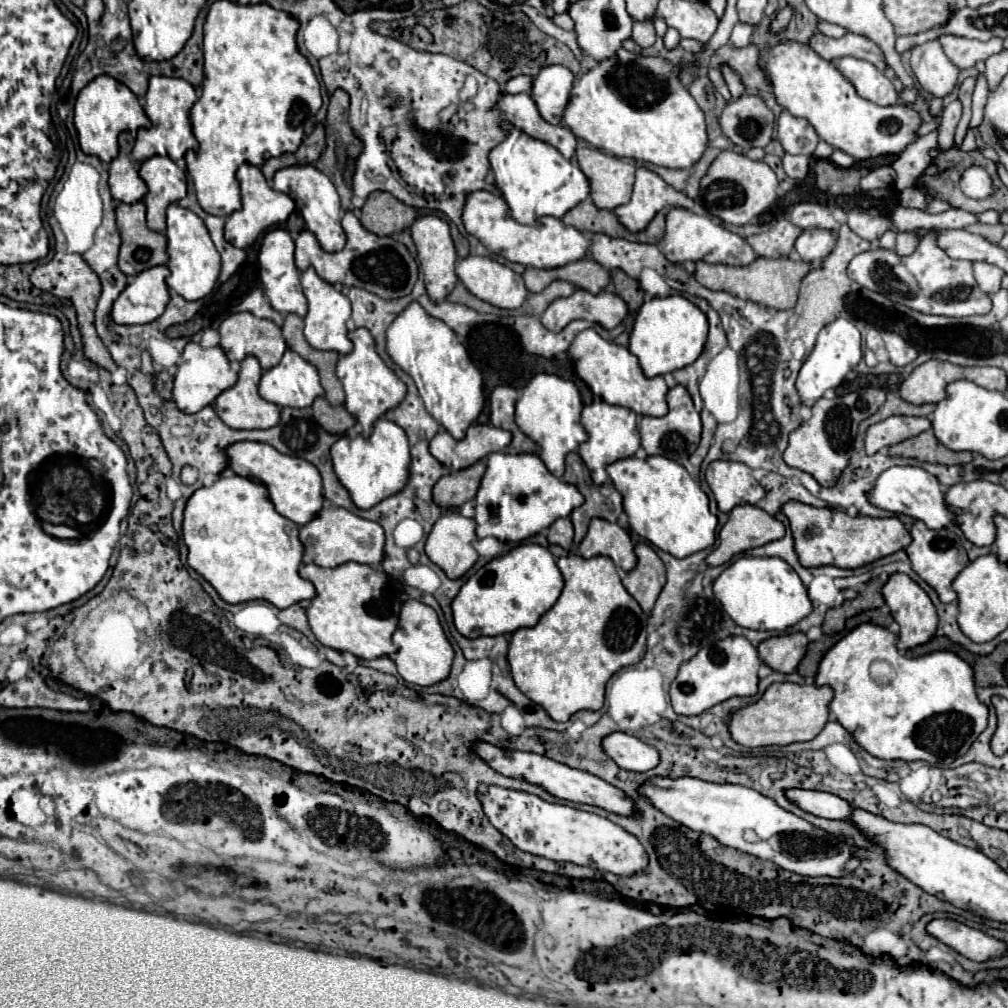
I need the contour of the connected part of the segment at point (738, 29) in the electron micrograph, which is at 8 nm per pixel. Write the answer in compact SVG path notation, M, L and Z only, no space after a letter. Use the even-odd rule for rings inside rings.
M736 23L734 25L734 31L732 31L732 45L734 47L746 47L750 43L750 37L754 33L754 27L752 25L746 25L746 23Z

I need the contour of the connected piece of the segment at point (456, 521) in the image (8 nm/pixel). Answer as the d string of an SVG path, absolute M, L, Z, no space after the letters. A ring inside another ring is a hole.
M450 511L434 523L426 539L426 555L446 573L446 577L458 579L480 557L474 543L476 521Z

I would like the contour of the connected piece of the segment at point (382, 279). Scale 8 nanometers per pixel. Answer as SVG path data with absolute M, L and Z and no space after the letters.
M348 211L342 217L342 227L346 231L348 241L346 241L346 247L336 253L324 251L318 245L318 239L308 229L300 231L300 235L296 237L296 267L300 271L314 267L316 273L332 285L342 283L342 285L350 285L350 287L352 285L364 287L366 291L372 291L384 299L408 295L412 291L412 287L418 279L418 265L404 243L400 243L394 237L378 237L378 235L366 231L360 225L354 211Z

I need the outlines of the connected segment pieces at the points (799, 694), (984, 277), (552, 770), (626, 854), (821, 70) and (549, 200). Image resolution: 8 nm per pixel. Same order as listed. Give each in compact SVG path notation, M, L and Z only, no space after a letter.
M772 683L766 693L752 705L738 709L730 715L730 735L736 743L744 747L764 747L764 745L790 745L796 741L814 739L822 727L828 723L828 703L834 691L830 687L798 685L798 683Z
M974 261L974 277L978 281L978 285L982 287L984 293L996 293L1000 289L1000 281L1004 277L1004 271L996 265L990 265L986 261Z
M474 743L478 755L492 765L498 773L508 775L508 777L520 777L526 779L528 783L540 785L544 787L548 793L552 793L558 799L564 801L574 801L574 803L588 803L588 805L596 805L608 813L616 813L616 815L624 815L624 817L634 817L636 809L634 809L634 801L630 797L624 795L622 789L606 783L604 779L588 773L588 771L580 771L580 769L572 769L568 765L556 763L544 755L536 755L536 753L520 753L520 751L506 751L506 749L498 749L494 745L488 743Z
M488 787L488 795L480 795L480 799L490 823L522 851L552 861L586 865L620 877L642 875L648 867L648 853L642 843L606 817L578 811L568 805L548 803L536 795L502 787Z
M778 43L776 47L762 51L760 67L766 69L772 81L776 101L792 115L808 119L820 139L830 143L834 149L856 159L870 159L878 155L898 155L916 141L920 117L912 107L880 107L862 99L838 67L832 61L822 59L808 45Z
M504 123L502 127L508 131L508 135L490 151L490 165L496 185L502 191L506 203L510 205L510 213L518 223L534 225L544 215L562 219L566 211L588 197L588 179L578 165L564 159L560 151L554 149L550 143L534 139L508 123Z

